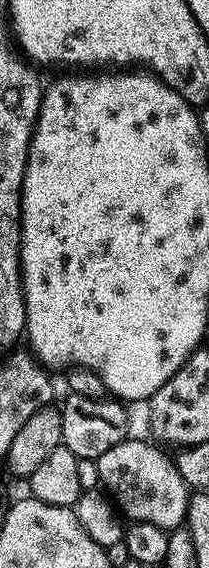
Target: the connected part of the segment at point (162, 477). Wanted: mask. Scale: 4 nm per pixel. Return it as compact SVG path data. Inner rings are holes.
M130 436L126 441L108 448L108 452L96 459L99 480L116 503L117 509L123 515L126 513L130 522L156 524L171 532L181 527L186 519L191 491L180 476L177 463L171 457L169 459L159 445L150 442L141 442Z

